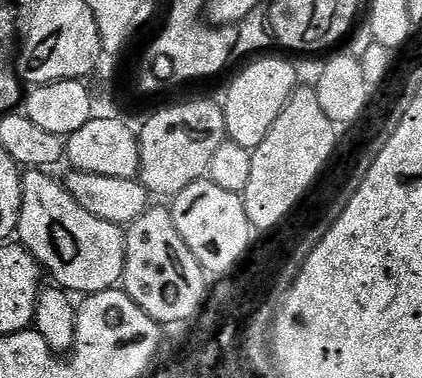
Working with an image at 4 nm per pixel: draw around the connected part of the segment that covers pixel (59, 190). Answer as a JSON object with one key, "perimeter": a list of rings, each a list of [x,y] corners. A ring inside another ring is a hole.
{"perimeter":[[[29,169],[21,177],[22,204],[19,208],[17,239],[36,258],[41,267],[57,281],[61,289],[69,293],[80,293],[80,296],[97,294],[100,291],[113,289],[122,279],[125,268],[125,242],[121,227],[109,221],[91,216],[72,196],[67,187],[50,178],[41,169]]]}

